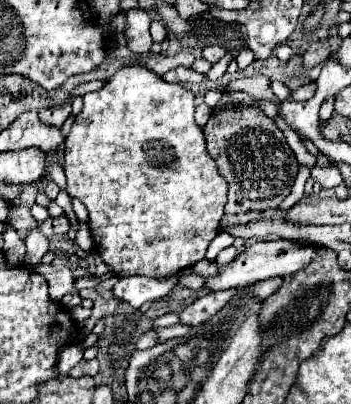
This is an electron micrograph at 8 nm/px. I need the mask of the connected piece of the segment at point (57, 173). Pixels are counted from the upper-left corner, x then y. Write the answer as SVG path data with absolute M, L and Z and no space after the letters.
M46 154L46 172L66 192L66 176L64 176L64 170L60 168L60 164L58 164L54 154Z

